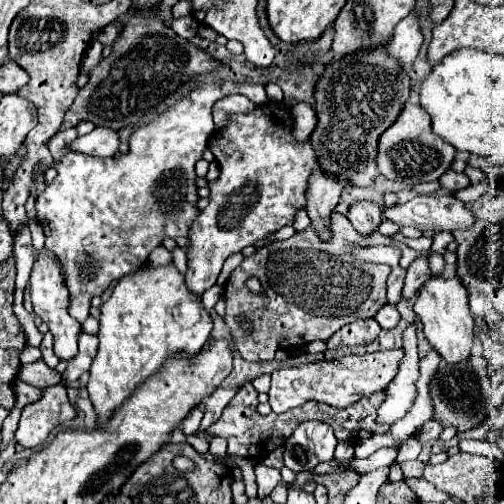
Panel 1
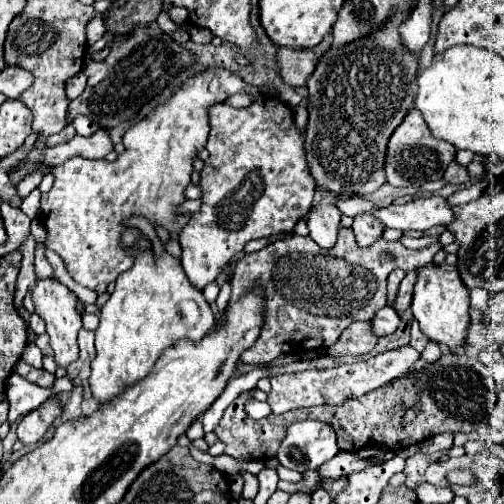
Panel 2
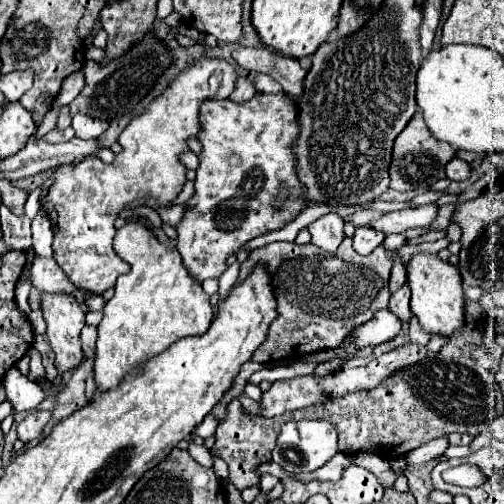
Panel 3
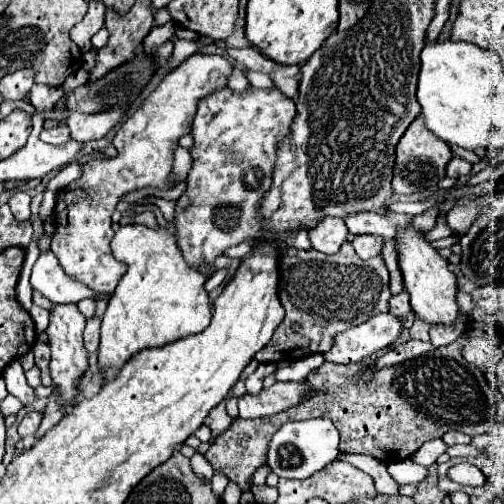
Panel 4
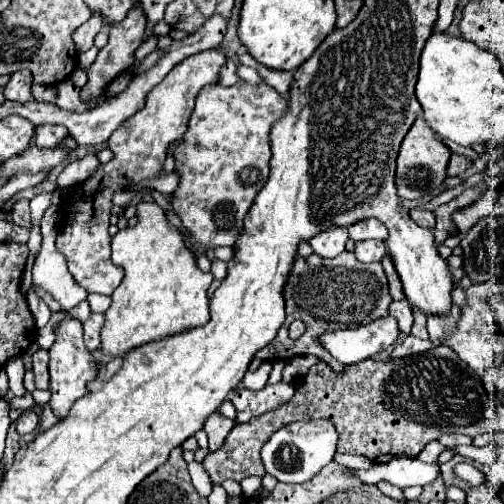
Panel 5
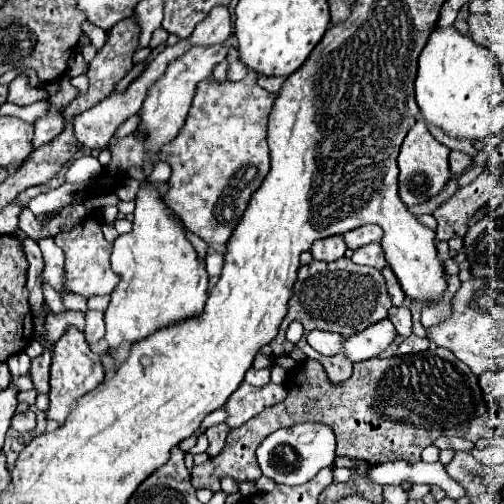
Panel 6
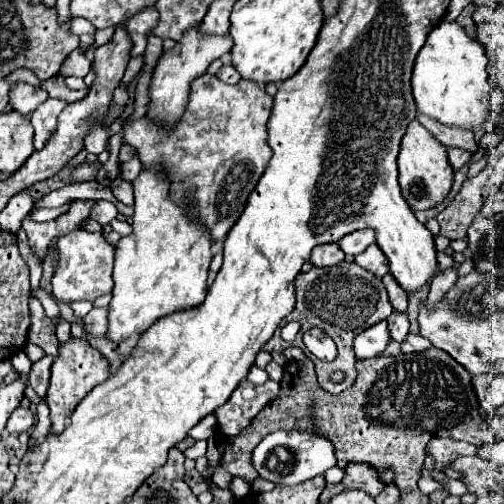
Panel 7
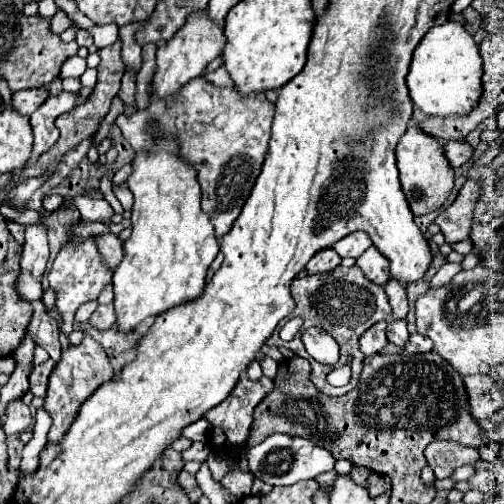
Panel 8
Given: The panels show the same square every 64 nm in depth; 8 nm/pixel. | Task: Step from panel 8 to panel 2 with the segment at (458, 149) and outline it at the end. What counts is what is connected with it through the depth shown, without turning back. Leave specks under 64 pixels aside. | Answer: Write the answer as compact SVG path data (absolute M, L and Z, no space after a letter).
M452 162L448 166L448 170L444 172L444 180L446 180L446 184L466 184L466 182L470 182L466 168L462 168L456 162Z

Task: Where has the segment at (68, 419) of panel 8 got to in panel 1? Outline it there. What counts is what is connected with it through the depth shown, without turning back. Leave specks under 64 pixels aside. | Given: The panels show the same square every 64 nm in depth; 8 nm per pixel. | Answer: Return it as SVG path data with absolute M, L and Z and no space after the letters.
M46 246L36 254L36 262L34 262L32 276L30 276L30 294L32 294L34 312L48 324L48 328L54 336L54 352L58 354L58 358L70 360L72 356L76 356L80 324L68 316L68 288L62 280L56 254L52 254L52 250L48 250Z

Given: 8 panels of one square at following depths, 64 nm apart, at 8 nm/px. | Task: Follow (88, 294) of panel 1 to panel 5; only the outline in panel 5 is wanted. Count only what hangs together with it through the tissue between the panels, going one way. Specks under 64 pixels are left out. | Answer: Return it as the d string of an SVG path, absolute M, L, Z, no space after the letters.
M206 50L182 60L176 68L168 72L168 76L156 84L148 96L142 110L130 116L108 140L108 148L114 152L114 158L106 164L100 164L82 184L78 184L66 198L64 210L66 216L58 228L56 248L66 258L68 270L74 280L84 286L88 292L112 294L116 286L124 278L124 270L114 266L110 260L110 210L112 196L134 184L144 180L152 180L162 176L164 160L168 154L168 146L184 136L188 128L188 120L194 112L194 102L200 90L208 84L218 84L220 70L226 64L226 58L220 50Z

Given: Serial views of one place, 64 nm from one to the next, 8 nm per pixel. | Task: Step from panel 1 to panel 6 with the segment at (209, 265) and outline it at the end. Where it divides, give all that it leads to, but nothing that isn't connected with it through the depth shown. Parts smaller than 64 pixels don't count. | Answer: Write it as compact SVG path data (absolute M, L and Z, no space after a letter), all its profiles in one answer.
M252 72L240 82L204 80L198 84L184 128L160 150L160 160L172 166L170 190L164 202L180 216L186 228L210 246L228 244L252 194L268 174L266 128L274 102L276 94L258 86Z

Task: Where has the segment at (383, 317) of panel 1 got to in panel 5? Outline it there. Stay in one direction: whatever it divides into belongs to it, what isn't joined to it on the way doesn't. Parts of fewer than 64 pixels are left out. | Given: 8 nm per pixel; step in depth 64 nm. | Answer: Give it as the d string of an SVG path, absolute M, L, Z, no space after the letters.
M384 316L354 330L326 332L324 336L320 336L320 342L338 362L346 366L362 362L386 350L398 340L398 334L400 328L396 320L392 316Z

